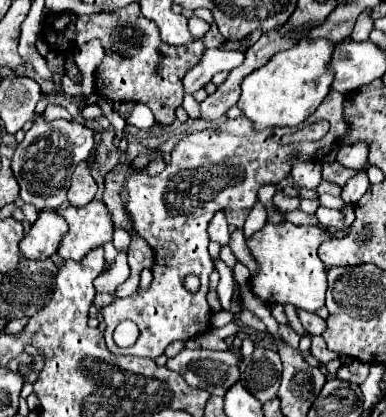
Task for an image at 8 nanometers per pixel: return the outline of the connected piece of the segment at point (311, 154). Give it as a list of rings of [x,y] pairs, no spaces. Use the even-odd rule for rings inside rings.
[[[331,91],[323,103],[317,107],[317,111],[305,121],[305,125],[319,121],[319,119],[327,119],[331,123],[329,133],[319,139],[319,141],[303,141],[303,143],[293,143],[293,145],[281,145],[281,137],[287,133],[285,129],[271,129],[265,133],[253,133],[253,125],[249,125],[249,121],[245,121],[245,117],[237,117],[231,121],[221,123],[215,129],[205,129],[205,131],[197,131],[187,135],[185,139],[181,139],[175,149],[171,151],[171,161],[167,163],[167,167],[155,175],[155,177],[147,177],[145,173],[135,173],[133,177],[129,177],[127,181],[127,213],[133,219],[133,227],[135,231],[151,245],[151,249],[155,251],[155,265],[153,265],[153,283],[147,291],[137,291],[133,295],[129,295],[127,299],[117,299],[115,303],[107,305],[103,309],[103,319],[107,323],[105,329],[105,341],[111,353],[115,355],[137,355],[137,357],[159,357],[165,347],[177,339],[191,339],[195,335],[205,333],[211,325],[211,309],[207,305],[207,291],[209,291],[209,275],[213,273],[213,259],[207,251],[209,245],[209,235],[207,235],[207,225],[211,221],[211,217],[215,215],[215,211],[219,209],[251,209],[257,203],[257,191],[261,185],[273,183],[277,185],[279,181],[283,181],[295,163],[307,163],[313,161],[317,151],[321,149],[329,149],[333,147],[337,141],[341,141],[347,133],[349,133],[349,121],[343,115],[343,103],[345,97],[339,91]],[[187,275],[197,275],[201,281],[201,287],[197,293],[191,293],[185,289],[183,281]],[[121,321],[133,321],[139,327],[139,339],[133,347],[119,347],[113,341],[113,331]]]

